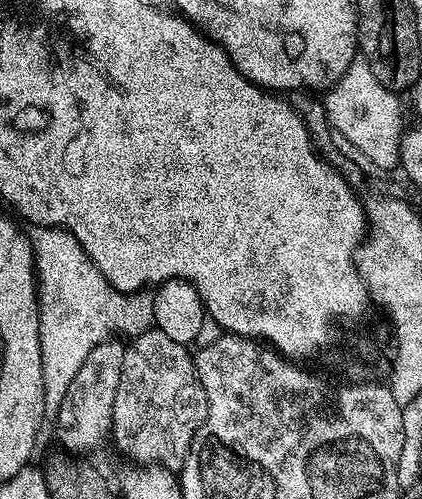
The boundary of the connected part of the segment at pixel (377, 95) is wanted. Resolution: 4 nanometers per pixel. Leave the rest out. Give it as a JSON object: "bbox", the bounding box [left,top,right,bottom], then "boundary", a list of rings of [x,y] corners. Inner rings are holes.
{"bbox":[323,59,401,171],"boundary":[[[354,59],[351,67],[343,71],[343,75],[329,86],[323,97],[325,114],[333,131],[351,139],[351,143],[359,147],[379,167],[388,171],[398,168],[401,160],[401,101],[394,90],[389,89],[371,71],[369,62]],[[326,96],[326,97],[325,97]]]}

